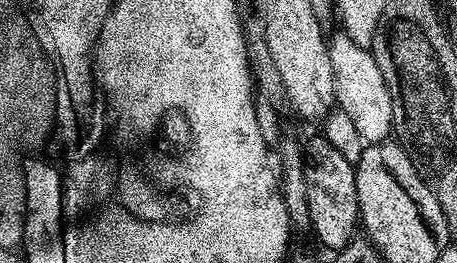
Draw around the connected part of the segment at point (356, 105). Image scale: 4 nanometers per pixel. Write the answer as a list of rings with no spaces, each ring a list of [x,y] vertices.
[[[336,31],[336,35],[332,38],[330,36],[326,42],[329,65],[333,67],[333,89],[337,107],[353,121],[364,144],[384,142],[392,134],[395,121],[393,101],[389,97],[385,77],[381,77],[381,69],[377,69],[377,61],[368,48],[357,45],[346,31]]]

